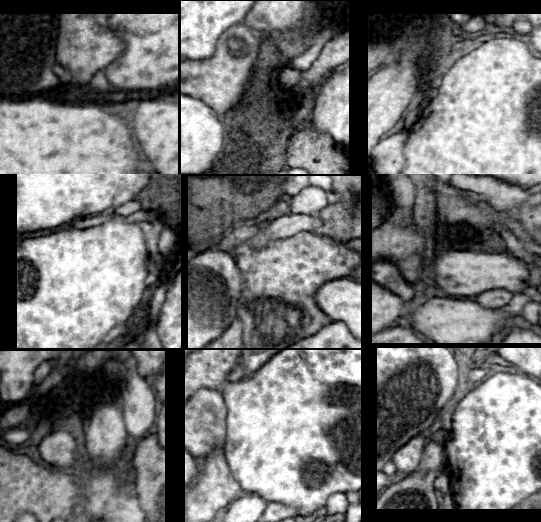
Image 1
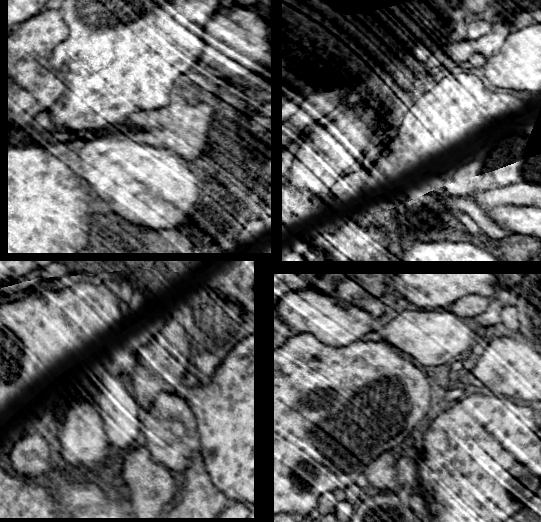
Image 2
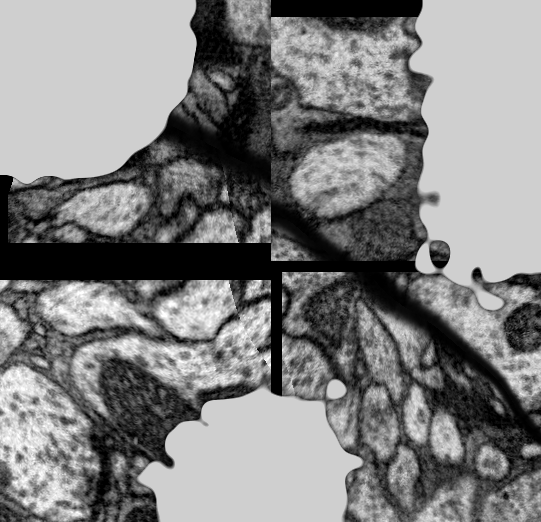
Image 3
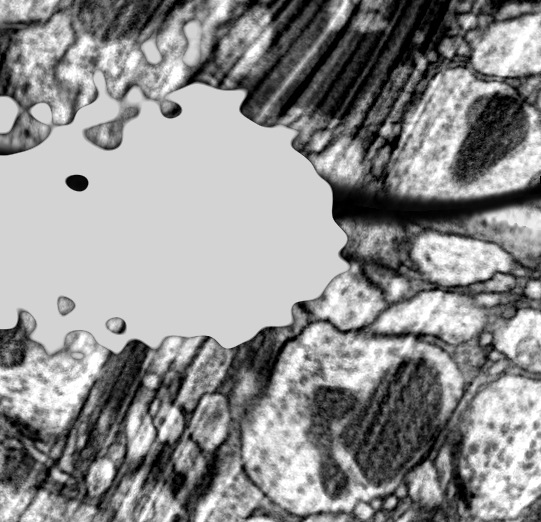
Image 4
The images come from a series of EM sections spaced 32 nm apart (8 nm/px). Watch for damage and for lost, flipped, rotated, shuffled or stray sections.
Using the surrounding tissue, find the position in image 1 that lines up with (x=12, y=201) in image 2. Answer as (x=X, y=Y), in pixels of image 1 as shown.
(x=65, y=156)

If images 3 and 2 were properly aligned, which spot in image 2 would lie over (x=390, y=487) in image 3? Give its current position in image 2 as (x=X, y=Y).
(x=168, y=491)

